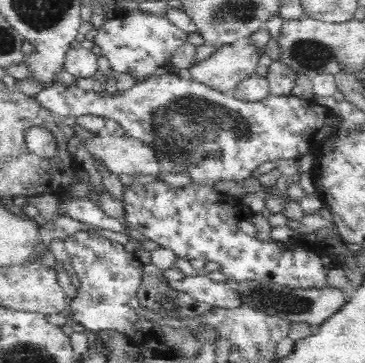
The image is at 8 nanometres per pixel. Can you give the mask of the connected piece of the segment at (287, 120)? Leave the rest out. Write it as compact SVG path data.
M160 72L138 81L134 86L115 93L98 94L93 90L82 90L77 85L54 82L35 95L40 105L63 119L74 115L84 118L112 118L125 129L125 134L144 142L154 151L162 173L186 173L191 183L213 187L220 181L244 181L250 179L258 165L280 159L300 159L304 155L318 156L322 145L334 137L344 125L344 117L329 107L316 104L295 95L269 94L260 101L241 100L224 93L187 75L181 76Z

